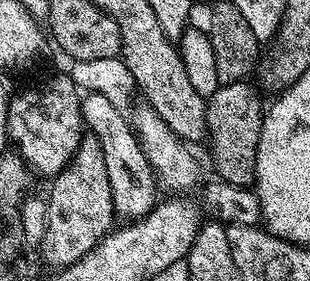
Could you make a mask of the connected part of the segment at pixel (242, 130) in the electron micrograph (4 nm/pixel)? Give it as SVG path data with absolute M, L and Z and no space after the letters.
M251 82L225 83L206 99L206 144L212 154L212 167L223 182L247 188L256 177L256 153L264 111L260 99L252 92Z

